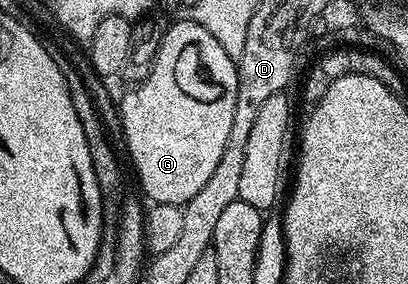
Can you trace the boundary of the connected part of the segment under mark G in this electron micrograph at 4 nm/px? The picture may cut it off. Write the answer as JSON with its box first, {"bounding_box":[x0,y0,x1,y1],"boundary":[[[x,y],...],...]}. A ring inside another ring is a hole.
{"bounding_box":[120,18,237,206],"boundary":[[[181,18],[177,24],[176,21],[169,23],[150,74],[139,84],[129,87],[129,92],[120,100],[120,124],[124,127],[124,140],[128,143],[132,164],[136,167],[135,179],[143,195],[149,196],[149,201],[183,206],[206,186],[210,174],[214,174],[214,166],[218,166],[218,158],[222,158],[222,150],[226,150],[226,138],[230,138],[237,88],[236,61],[222,50],[210,30],[202,30],[202,26],[187,18]]]}

